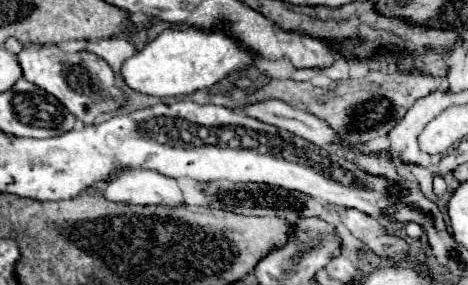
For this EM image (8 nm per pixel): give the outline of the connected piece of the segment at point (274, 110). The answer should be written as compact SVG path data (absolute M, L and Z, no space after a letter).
M266 100L266 102L258 102L252 106L246 106L244 112L256 120L262 120L266 124L272 124L276 128L284 128L290 130L298 136L302 136L304 140L310 140L318 146L322 144L342 144L342 140L338 138L338 134L320 118L316 118L310 112L298 110L288 106L286 102L280 100Z

